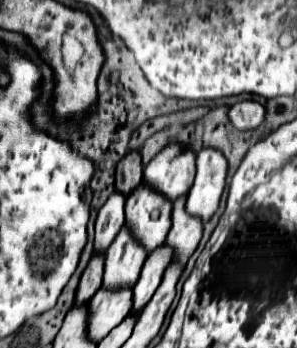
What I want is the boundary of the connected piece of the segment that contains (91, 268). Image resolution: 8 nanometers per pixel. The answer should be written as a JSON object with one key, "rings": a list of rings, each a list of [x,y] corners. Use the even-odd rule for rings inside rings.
{"rings":[[[93,255],[87,269],[81,275],[79,287],[77,287],[77,297],[75,297],[75,307],[83,307],[91,301],[91,297],[101,289],[101,279],[103,279],[103,255]]]}

